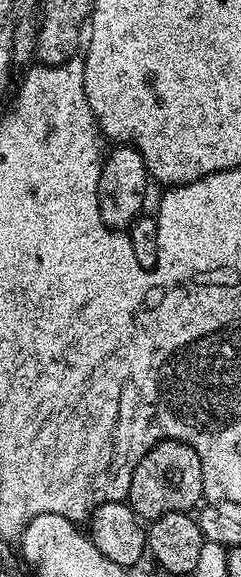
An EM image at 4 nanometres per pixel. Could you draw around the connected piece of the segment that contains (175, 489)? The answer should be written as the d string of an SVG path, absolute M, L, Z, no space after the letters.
M162 440L152 445L144 458L136 462L126 500L137 516L149 522L164 514L193 513L203 503L203 490L204 470L200 466L200 454L179 440Z

